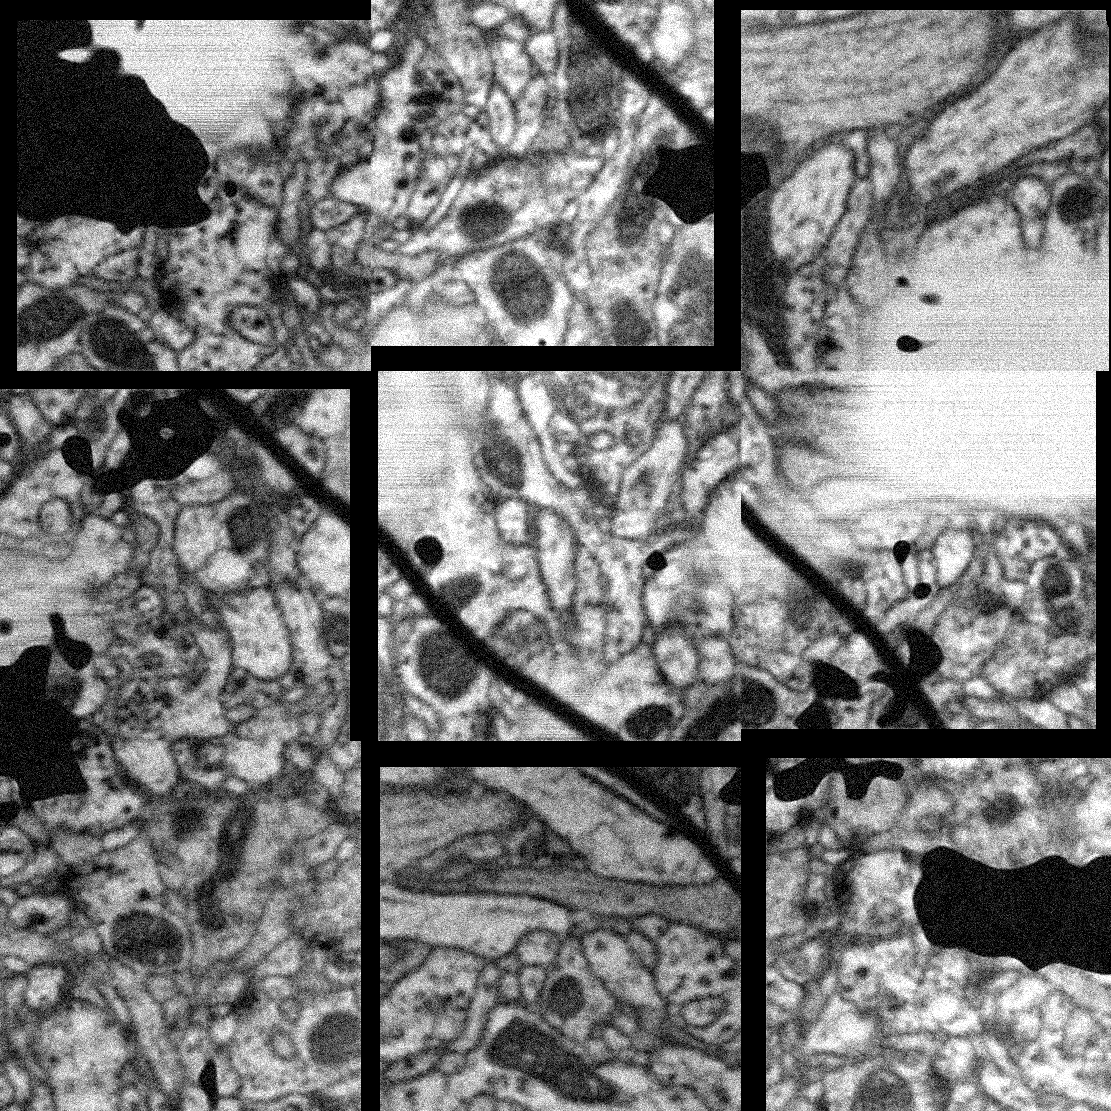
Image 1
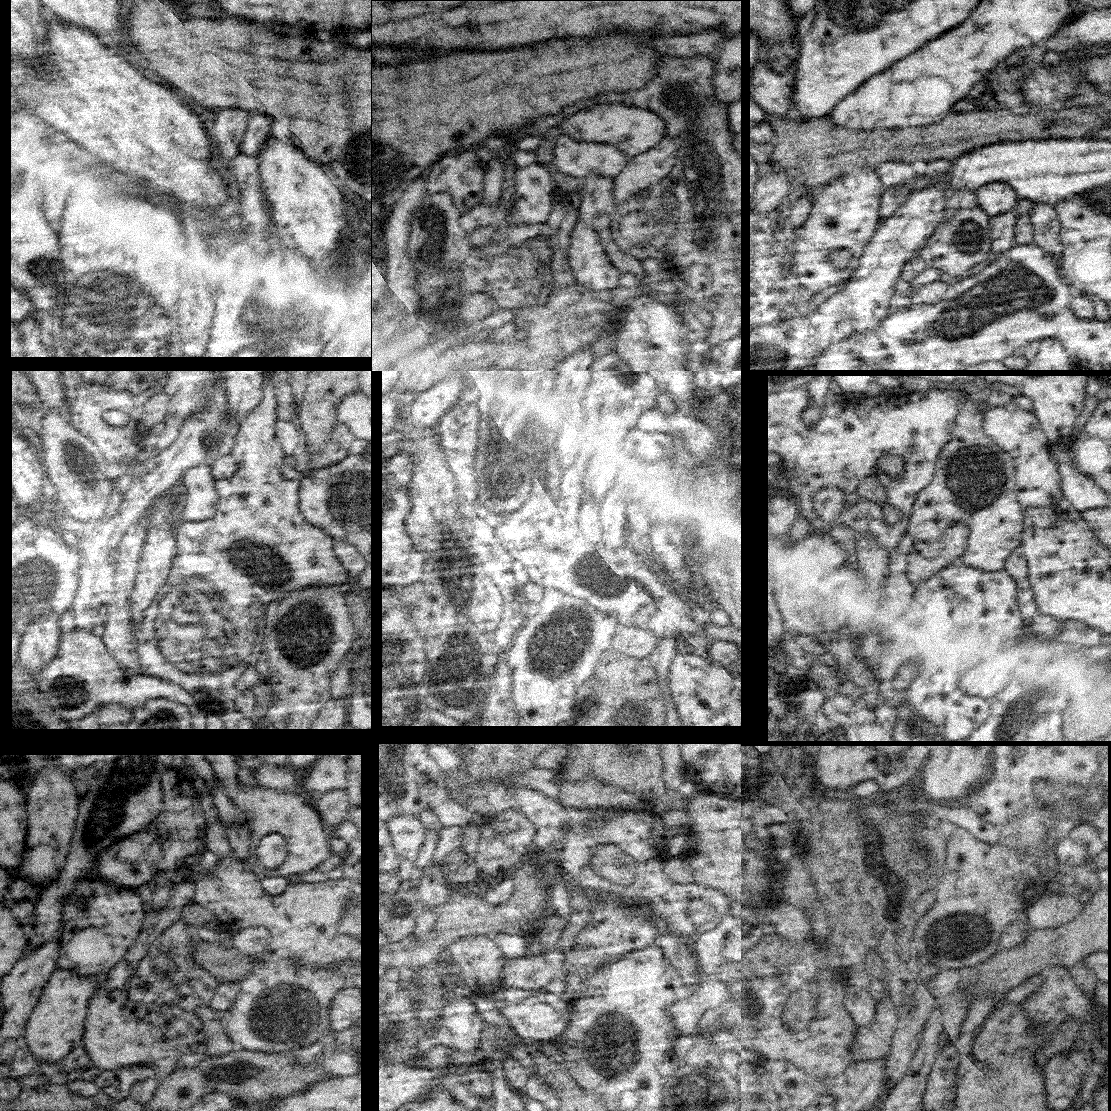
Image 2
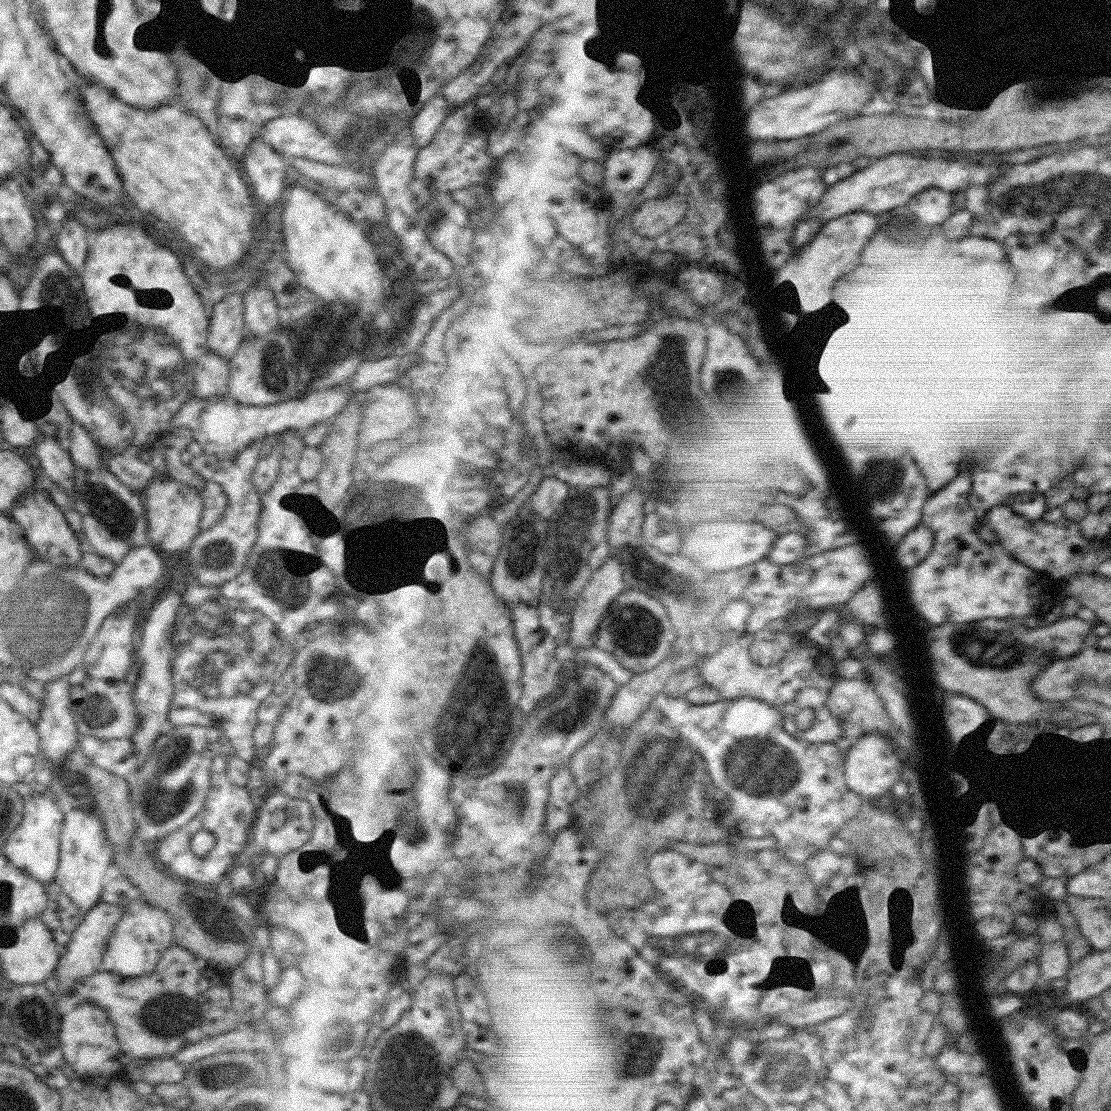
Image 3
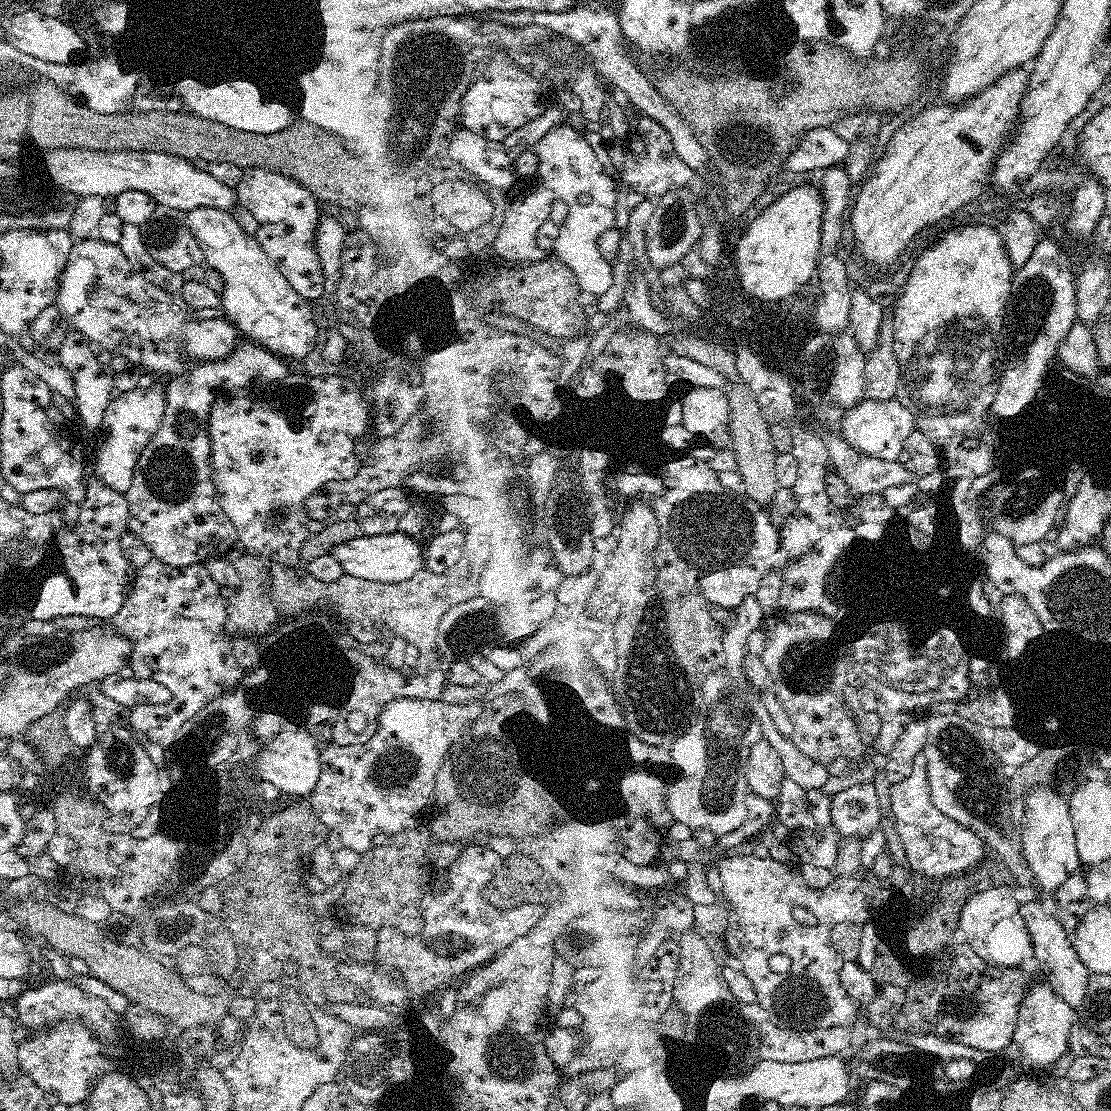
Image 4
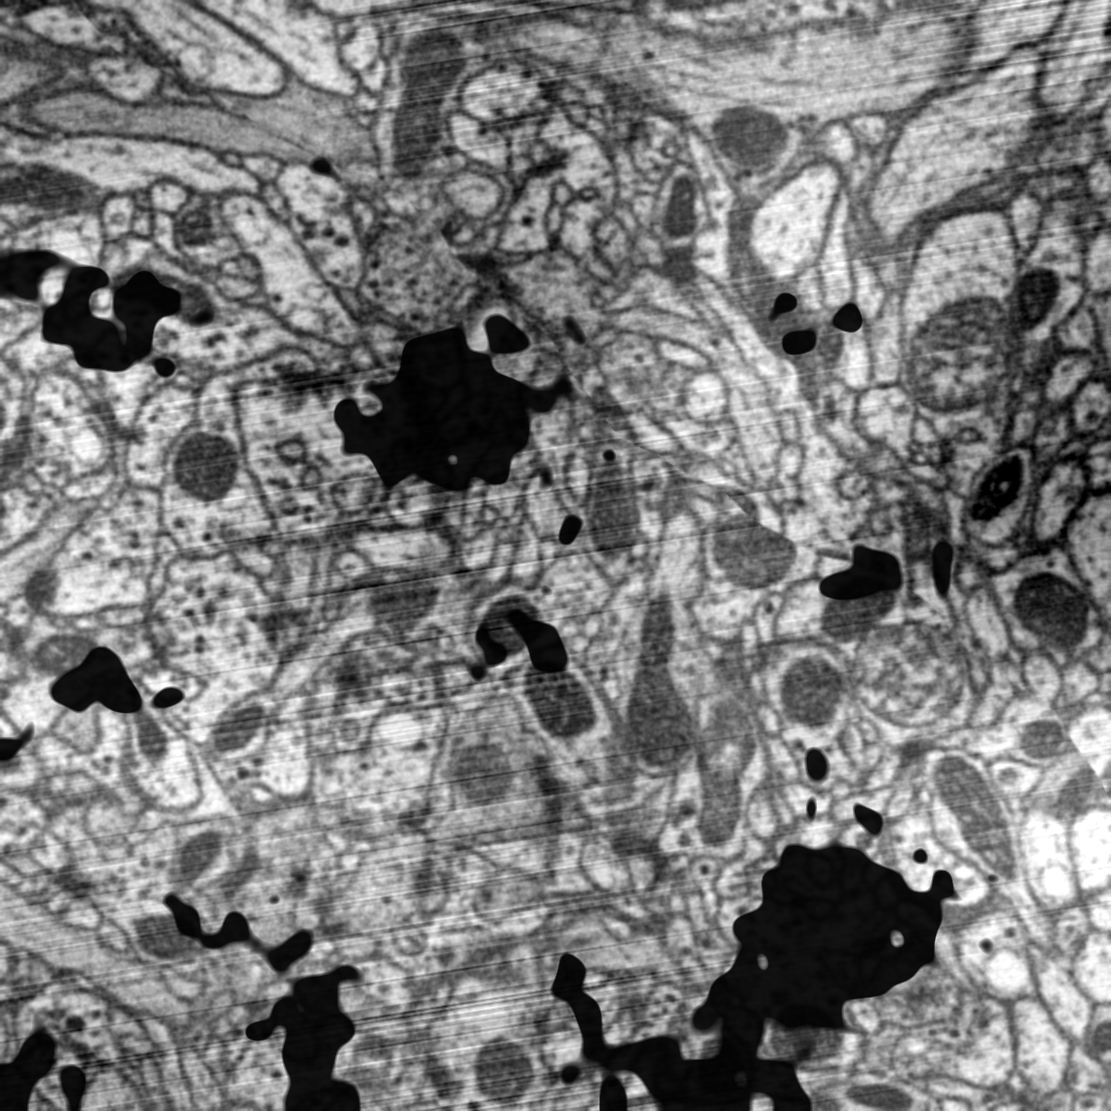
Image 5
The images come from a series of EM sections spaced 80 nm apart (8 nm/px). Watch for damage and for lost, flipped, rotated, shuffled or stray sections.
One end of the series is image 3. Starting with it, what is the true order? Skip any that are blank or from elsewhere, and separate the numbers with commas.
3, 4, 5, 2, 1

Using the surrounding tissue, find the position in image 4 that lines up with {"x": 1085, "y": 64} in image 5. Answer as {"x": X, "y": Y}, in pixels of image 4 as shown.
{"x": 1079, "y": 72}

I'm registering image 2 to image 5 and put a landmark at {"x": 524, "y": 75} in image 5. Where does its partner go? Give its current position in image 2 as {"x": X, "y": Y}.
{"x": 594, "y": 111}

